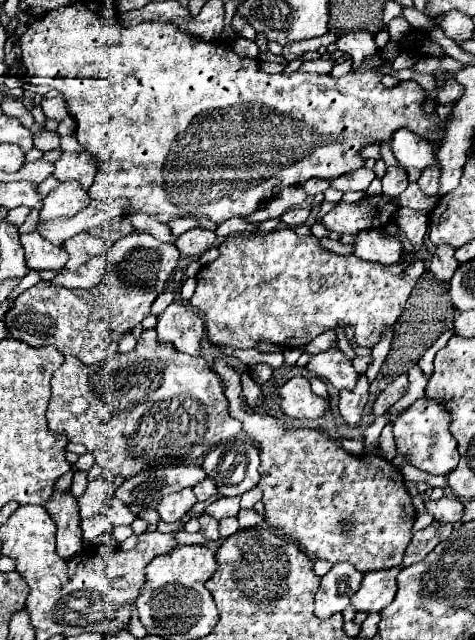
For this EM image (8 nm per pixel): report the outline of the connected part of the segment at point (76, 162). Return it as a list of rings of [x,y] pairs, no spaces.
[[[62,152],[60,158],[54,162],[56,180],[78,180],[84,190],[88,190],[94,182],[96,168],[90,164],[88,152]]]

